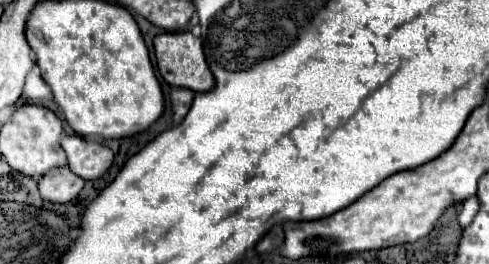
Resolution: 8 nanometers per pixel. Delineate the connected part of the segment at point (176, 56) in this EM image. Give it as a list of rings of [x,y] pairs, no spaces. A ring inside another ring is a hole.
[[[164,32],[154,38],[154,50],[156,50],[156,62],[162,78],[172,86],[190,88],[194,92],[206,92],[214,86],[212,72],[206,64],[204,52],[202,52],[202,40],[196,38],[192,32]]]

